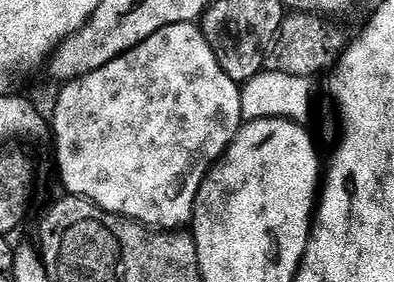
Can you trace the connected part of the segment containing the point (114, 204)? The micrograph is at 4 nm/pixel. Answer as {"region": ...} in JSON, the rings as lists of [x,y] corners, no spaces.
{"region":[[[188,21],[163,27],[131,51],[127,51],[123,55],[111,59],[111,63],[99,67],[99,71],[91,71],[79,79],[64,82],[60,89],[61,94],[58,95],[57,102],[53,105],[51,133],[53,129],[53,141],[57,144],[57,169],[61,172],[62,183],[65,184],[64,192],[74,197],[84,197],[85,200],[92,201],[100,209],[113,213],[116,217],[136,219],[154,231],[177,231],[188,226],[193,216],[193,204],[203,179],[209,170],[220,161],[221,156],[229,148],[229,144],[233,142],[243,124],[241,115],[242,86],[238,82],[232,81],[223,71],[223,67],[219,67],[215,53],[211,51],[207,39],[201,33],[200,24]]]}

